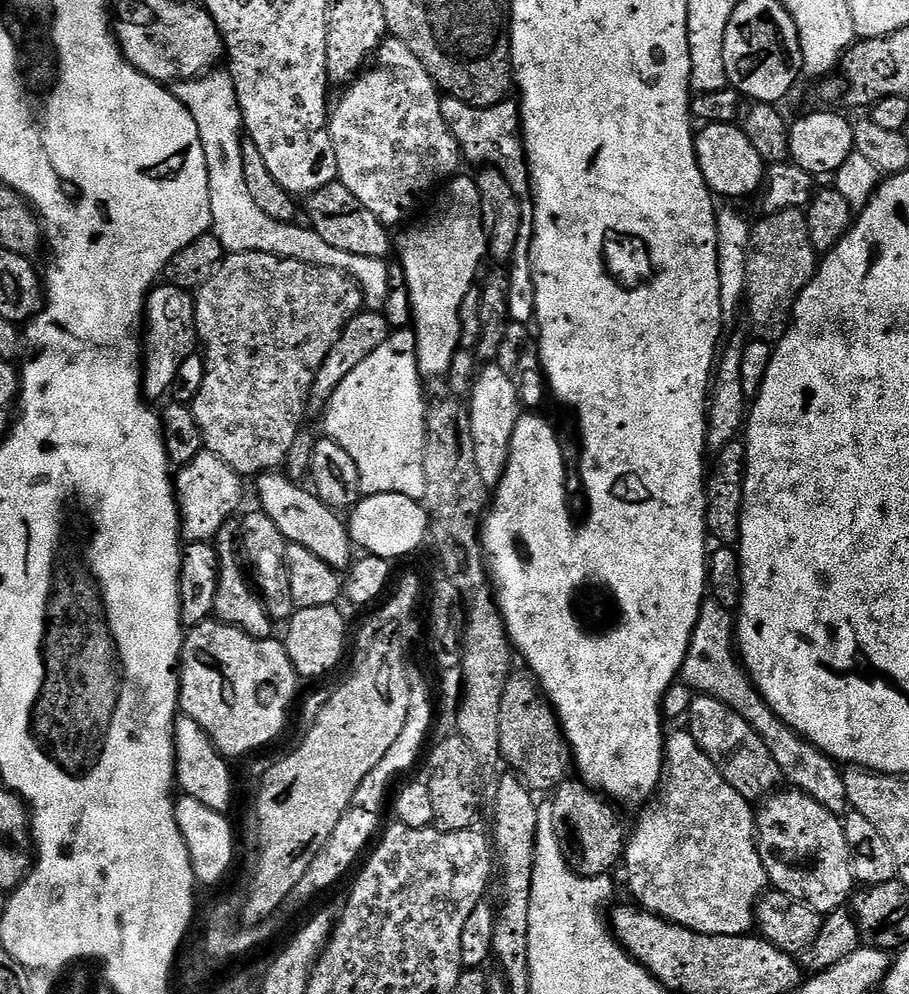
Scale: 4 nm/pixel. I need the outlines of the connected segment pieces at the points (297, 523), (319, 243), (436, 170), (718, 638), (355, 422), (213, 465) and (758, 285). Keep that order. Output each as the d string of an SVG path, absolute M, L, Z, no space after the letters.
M276 470L261 473L254 484L256 484L261 511L277 523L288 543L306 546L336 571L343 571L351 565L352 543L345 521L342 518L340 520L333 509L326 507L311 489L302 488L303 485L297 484L285 473Z
M212 70L194 80L181 80L175 85L174 95L178 102L190 110L190 118L198 126L202 138L202 150L206 154L208 189L210 190L210 214L212 215L211 235L222 242L225 253L265 252L291 260L301 260L307 264L339 265L342 254L334 250L311 227L295 228L295 223L283 224L258 210L242 174L242 146L244 140L244 115L240 113L240 103L232 75L227 70Z
M388 38L385 39L378 49L379 56L380 65L377 68L369 67L367 71L357 76L351 84L343 89L344 97L337 104L335 101L331 105L328 117L328 133L334 146L334 154L338 158L339 183L344 184L346 190L350 190L350 194L354 194L354 198L358 198L358 202L362 202L362 206L366 206L366 210L370 210L370 214L374 214L374 218L378 218L385 226L393 226L392 224L402 223L419 206L420 199L435 184L441 183L440 185L443 185L449 178L457 175L461 171L460 164L462 165L462 157L454 134L450 134L450 130L446 126L446 118L442 118L442 110L440 109L442 93L430 78L430 74L426 74L426 66L422 66L422 62L418 62L418 58L414 58L414 53L410 51L410 46L406 46L406 42L402 42L401 40Z
M705 599L704 604L700 607L698 626L694 626L694 634L690 638L690 646L684 659L683 683L691 687L693 693L718 698L722 702L726 702L726 706L730 706L730 710L742 714L742 718L746 718L746 722L750 722L750 726L754 726L754 730L762 738L762 742L766 742L766 750L770 750L770 754L774 754L774 762L778 762L781 777L787 783L789 780L792 783L789 785L793 789L814 798L814 802L818 802L818 806L826 806L826 810L830 810L830 814L843 817L849 811L849 807L846 798L846 782L844 781L844 772L841 765L833 760L831 756L827 756L822 750L815 748L804 736L799 736L793 728L786 726L786 722L782 722L782 718L778 718L778 714L774 714L772 707L764 701L763 696L756 689L752 677L748 675L738 655L738 641L735 635L736 620L730 609L722 606L714 599Z
M405 326L401 332L393 331L386 338L386 342L382 342L382 346L378 346L378 350L374 350L374 354L370 354L370 358L362 358L362 362L358 362L358 366L354 366L354 370L350 370L350 374L343 379L342 384L338 386L338 390L334 390L334 394L329 398L326 405L324 416L324 428L327 439L338 442L338 446L342 446L342 450L346 450L346 454L350 454L350 458L354 458L354 466L358 466L358 478L362 478L362 493L364 496L373 496L374 494L406 494L406 498L411 500L423 501L426 494L426 470L424 469L424 447L426 446L426 418L428 417L428 404L424 400L424 388L422 385L422 377L420 367L416 361L416 334L411 327Z
M207 450L197 454L177 472L180 473L175 473L174 491L180 510L183 539L188 542L211 541L220 533L226 521L241 511L240 499L244 496L245 481L229 464L222 462L222 458Z
M786 208L772 215L765 215L757 224L751 225L752 237L748 243L748 287L746 289L746 312L752 319L755 335L761 340L775 341L785 331L796 300L802 290L816 275L818 253L810 242L807 215L800 208Z

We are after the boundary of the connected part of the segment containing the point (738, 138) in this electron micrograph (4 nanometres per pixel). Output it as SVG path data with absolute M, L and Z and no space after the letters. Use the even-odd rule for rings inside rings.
M705 123L700 129L695 133L696 157L698 166L702 170L702 178L706 178L706 186L712 191L713 197L729 196L732 200L738 199L739 196L755 197L761 191L765 180L766 163L747 138L743 127L735 123Z

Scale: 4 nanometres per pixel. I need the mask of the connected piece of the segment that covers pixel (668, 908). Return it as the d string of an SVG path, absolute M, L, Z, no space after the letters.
M681 730L673 736L671 733L664 745L664 759L666 783L659 797L660 809L646 813L626 840L622 868L628 871L631 899L647 912L698 934L747 936L756 924L756 905L770 888L766 866L762 866L756 845L753 805L722 778L714 762L694 742L691 732Z

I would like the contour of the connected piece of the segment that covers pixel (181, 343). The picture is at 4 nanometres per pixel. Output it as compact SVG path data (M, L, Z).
M160 282L148 293L142 317L142 391L145 401L156 402L169 395L178 366L198 348L196 302L193 293L167 282Z

